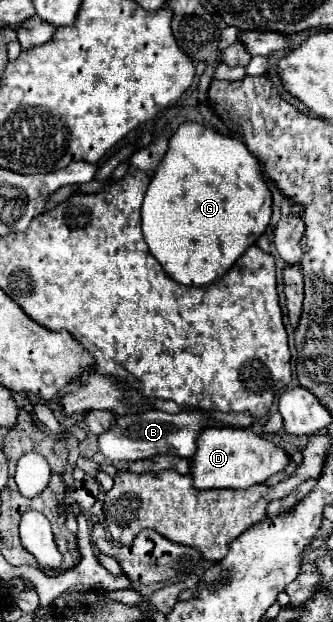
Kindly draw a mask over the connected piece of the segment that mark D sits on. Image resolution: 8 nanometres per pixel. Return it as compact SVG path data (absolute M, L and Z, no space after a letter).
M210 426L206 428L198 440L198 450L192 458L192 476L196 488L248 488L254 484L266 482L272 474L284 470L290 462L288 452L262 438L256 432L232 428L232 426Z

